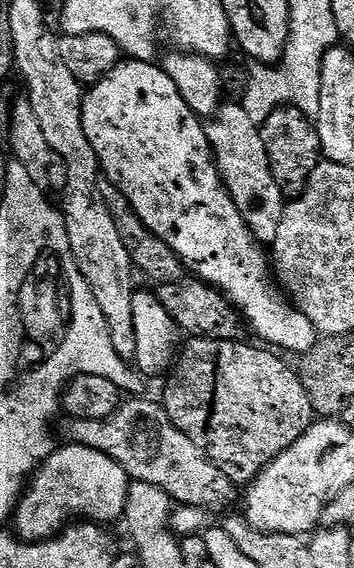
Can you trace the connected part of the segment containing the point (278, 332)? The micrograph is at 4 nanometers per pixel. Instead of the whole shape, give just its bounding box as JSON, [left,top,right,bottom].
[85,60,319,356]

